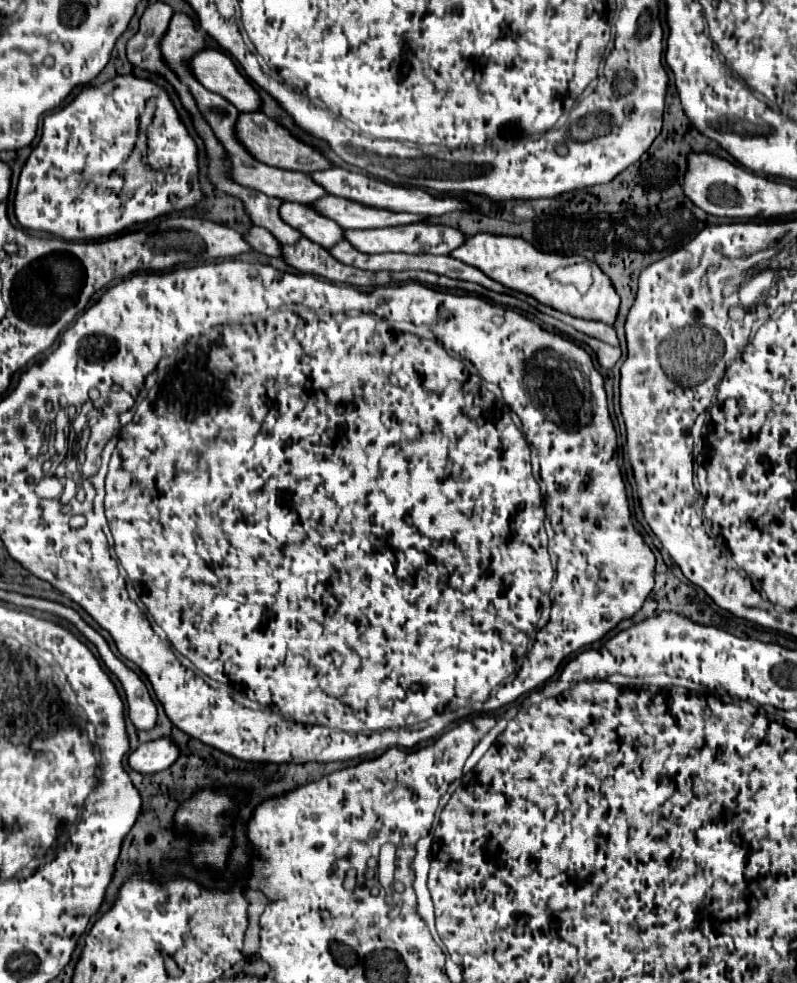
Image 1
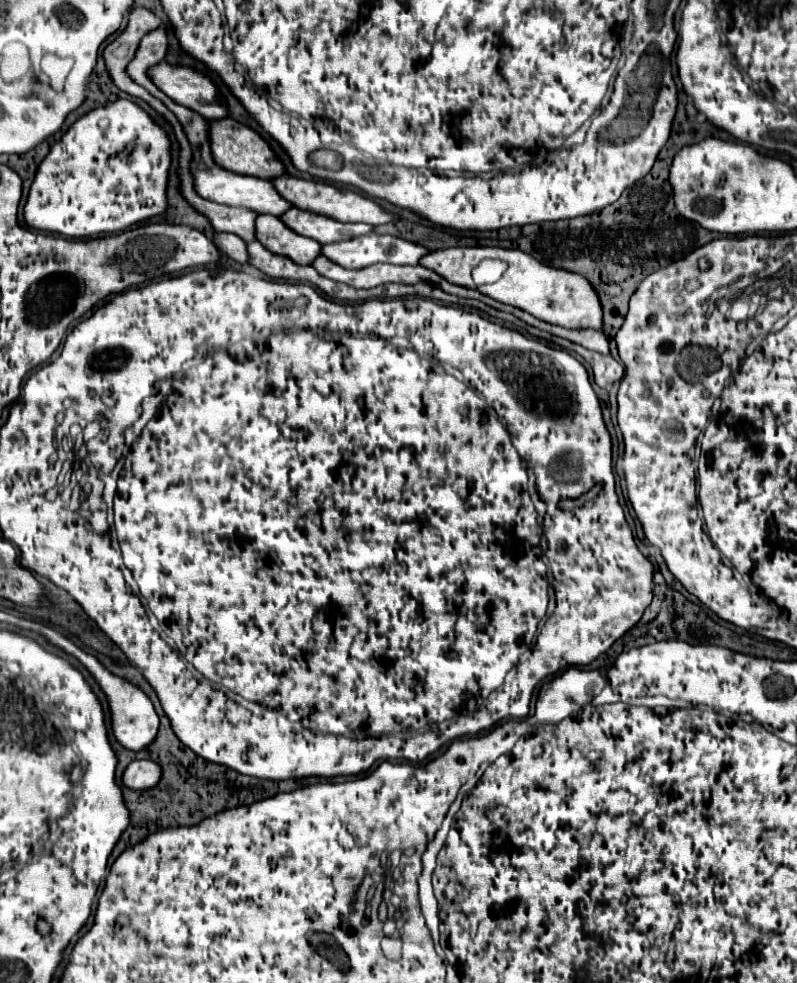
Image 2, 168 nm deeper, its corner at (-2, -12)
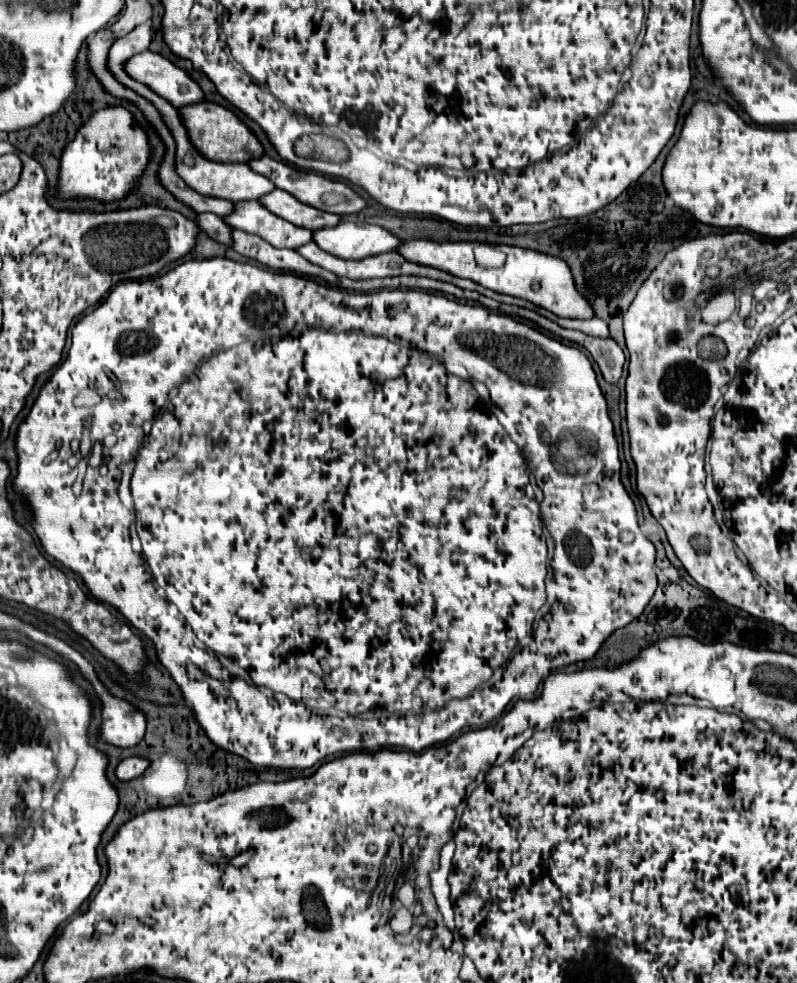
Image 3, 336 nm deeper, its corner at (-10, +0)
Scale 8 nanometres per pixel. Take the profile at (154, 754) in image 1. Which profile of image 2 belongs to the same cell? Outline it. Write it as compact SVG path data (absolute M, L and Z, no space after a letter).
M142 759L142 761L132 761L124 775L122 775L122 783L130 789L136 791L144 791L154 787L160 781L160 765L150 761L150 759Z

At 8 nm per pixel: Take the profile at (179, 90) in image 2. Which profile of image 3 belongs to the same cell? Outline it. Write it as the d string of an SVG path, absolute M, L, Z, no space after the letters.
M144 51L134 55L126 63L126 73L146 83L176 107L204 101L204 91L200 89L200 85L184 69L176 67L160 53Z

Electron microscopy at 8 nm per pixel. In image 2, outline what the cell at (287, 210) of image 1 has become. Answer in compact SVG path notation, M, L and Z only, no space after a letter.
M256 217L256 239L272 253L290 257L298 265L310 265L320 255L320 243L290 231L278 217Z

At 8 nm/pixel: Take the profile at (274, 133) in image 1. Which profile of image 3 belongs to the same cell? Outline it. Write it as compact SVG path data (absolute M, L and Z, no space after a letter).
M202 101L196 105L186 105L180 109L184 125L192 137L192 143L204 157L212 157L212 161L226 161L226 163L248 163L256 157L264 155L264 147L258 137L226 107L210 101Z

